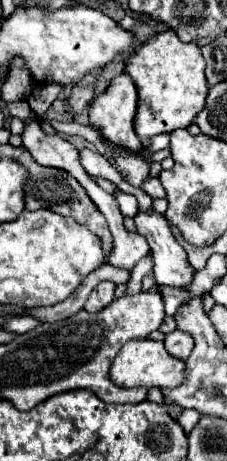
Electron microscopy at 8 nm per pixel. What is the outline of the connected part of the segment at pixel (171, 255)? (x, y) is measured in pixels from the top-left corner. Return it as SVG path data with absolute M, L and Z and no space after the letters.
M155 208L135 214L135 228L151 246L155 260L155 280L167 286L187 286L193 280L193 268L187 264L187 252L177 244L167 218Z

